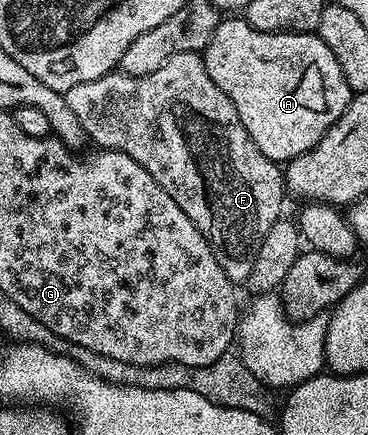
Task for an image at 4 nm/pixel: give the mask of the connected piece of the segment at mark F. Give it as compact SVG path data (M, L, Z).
M181 52L177 56L169 56L169 60L165 60L165 64L157 68L157 72L149 72L149 76L129 76L122 72L112 72L97 80L89 80L85 84L69 88L65 92L65 97L70 111L81 122L86 137L91 142L95 141L96 147L125 152L125 156L133 156L133 160L137 160L137 164L141 164L141 168L145 168L145 172L149 172L149 176L153 176L153 180L157 180L157 184L161 184L161 188L165 188L165 192L169 192L169 196L177 200L177 208L181 208L181 212L185 212L185 216L193 220L203 239L211 245L211 250L221 264L225 276L229 276L229 280L236 284L246 283L249 272L253 272L257 248L261 248L261 240L265 240L265 232L269 232L269 228L273 228L273 224L280 221L282 214L279 213L283 210L283 198L285 199L285 174L280 163L265 156L261 148L253 144L249 132L245 132L245 124L241 124L241 116L237 116L237 108L233 108L233 100L229 100L229 96L225 96L225 92L221 92L221 88L213 84L213 76L209 76L205 68L202 53Z

